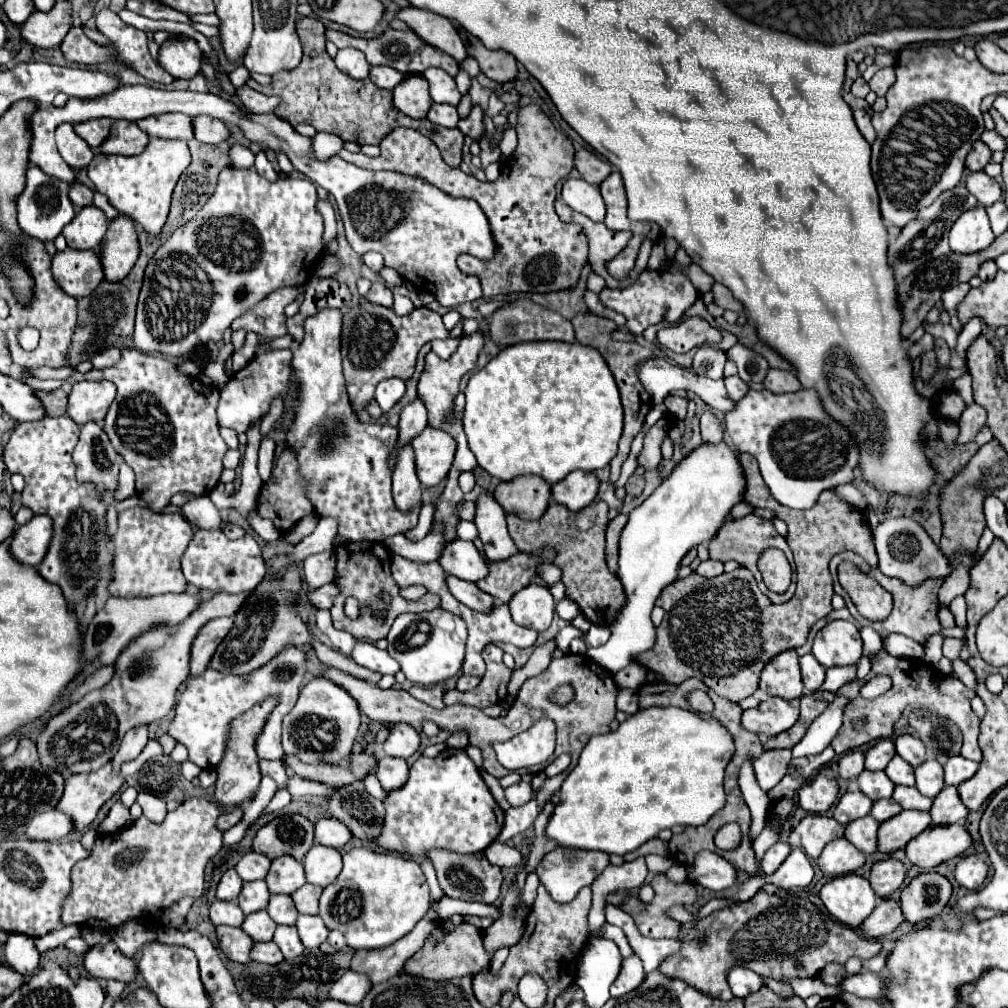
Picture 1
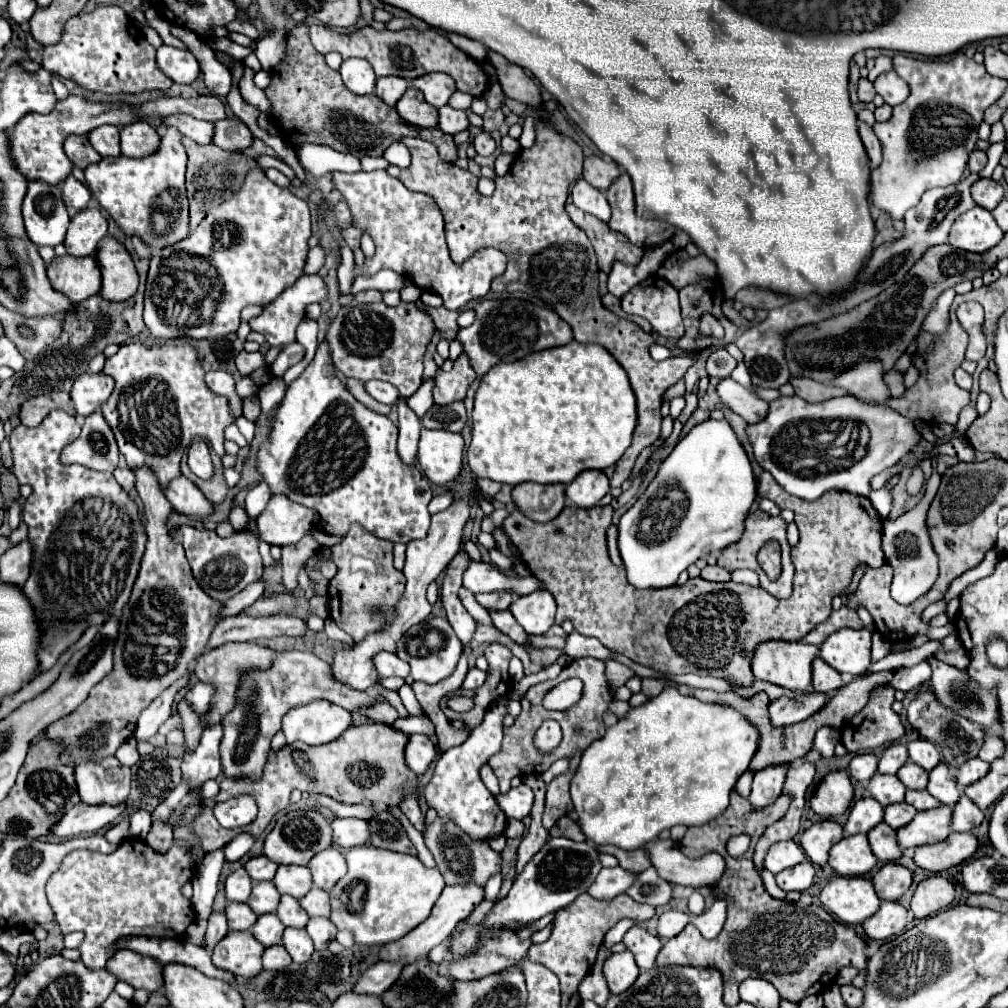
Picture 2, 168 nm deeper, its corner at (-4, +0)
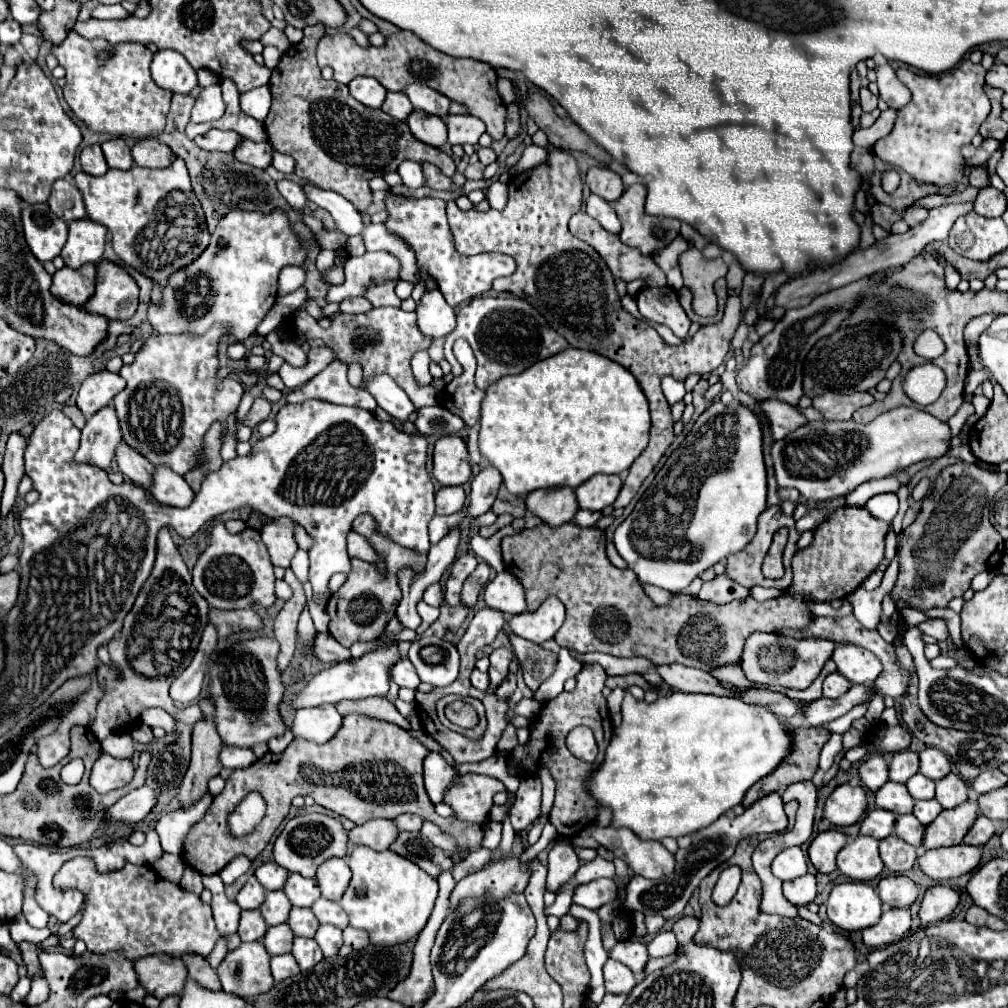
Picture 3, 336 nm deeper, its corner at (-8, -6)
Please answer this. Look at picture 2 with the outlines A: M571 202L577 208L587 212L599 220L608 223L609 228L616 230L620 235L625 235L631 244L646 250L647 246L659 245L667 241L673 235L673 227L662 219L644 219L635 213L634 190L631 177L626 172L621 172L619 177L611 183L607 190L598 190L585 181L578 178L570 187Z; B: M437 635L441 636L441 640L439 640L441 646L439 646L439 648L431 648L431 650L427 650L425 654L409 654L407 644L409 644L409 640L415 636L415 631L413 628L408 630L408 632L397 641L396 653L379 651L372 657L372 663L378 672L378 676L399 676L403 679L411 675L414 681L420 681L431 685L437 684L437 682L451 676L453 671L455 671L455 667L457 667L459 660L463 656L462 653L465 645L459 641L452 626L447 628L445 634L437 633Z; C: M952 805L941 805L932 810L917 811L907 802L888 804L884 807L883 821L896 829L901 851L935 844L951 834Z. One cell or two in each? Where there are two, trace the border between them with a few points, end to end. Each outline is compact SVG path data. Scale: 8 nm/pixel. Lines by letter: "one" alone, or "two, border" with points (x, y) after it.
A: two, border (604, 191), (603, 193), (611, 211), (608, 222)
B: two, border (396, 652), (409, 666), (410, 674)
C: two, border (918, 811), (905, 825), (896, 829)

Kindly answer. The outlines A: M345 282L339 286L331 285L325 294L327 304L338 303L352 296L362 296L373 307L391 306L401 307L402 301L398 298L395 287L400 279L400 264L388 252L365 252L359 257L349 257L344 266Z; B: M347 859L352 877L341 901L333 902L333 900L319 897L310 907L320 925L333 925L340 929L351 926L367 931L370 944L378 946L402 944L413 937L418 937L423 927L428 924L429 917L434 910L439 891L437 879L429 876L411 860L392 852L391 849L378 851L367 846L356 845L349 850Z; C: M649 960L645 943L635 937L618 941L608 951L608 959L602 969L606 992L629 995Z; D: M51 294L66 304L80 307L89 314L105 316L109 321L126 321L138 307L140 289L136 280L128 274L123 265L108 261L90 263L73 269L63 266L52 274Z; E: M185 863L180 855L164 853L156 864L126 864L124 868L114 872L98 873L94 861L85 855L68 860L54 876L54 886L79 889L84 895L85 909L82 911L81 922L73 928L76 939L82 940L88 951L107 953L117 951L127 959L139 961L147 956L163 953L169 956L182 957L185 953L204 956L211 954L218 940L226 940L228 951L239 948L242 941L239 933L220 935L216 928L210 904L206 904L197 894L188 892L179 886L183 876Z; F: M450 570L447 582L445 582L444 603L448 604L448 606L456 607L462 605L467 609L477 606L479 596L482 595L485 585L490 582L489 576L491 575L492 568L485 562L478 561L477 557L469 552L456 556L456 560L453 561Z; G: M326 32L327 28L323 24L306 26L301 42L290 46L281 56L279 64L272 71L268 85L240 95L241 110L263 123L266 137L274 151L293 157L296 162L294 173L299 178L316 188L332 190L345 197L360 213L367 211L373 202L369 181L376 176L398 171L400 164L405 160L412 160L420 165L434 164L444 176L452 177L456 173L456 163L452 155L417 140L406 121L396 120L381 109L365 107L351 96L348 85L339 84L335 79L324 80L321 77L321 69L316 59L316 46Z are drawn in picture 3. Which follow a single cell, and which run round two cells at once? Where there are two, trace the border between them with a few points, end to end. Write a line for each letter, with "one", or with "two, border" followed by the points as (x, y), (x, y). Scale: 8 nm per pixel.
A: two, border (397, 279), (387, 278), (372, 281), (365, 288), (364, 296)
B: two, border (338, 902), (347, 914), (350, 925)
C: two, border (608, 958), (611, 957), (624, 963), (637, 977)
D: two, border (97, 264), (95, 266), (94, 291), (80, 307)
E: two, border (151, 867), (162, 879), (178, 885)
F: two, border (479, 561), (464, 579), (459, 592), (461, 604)
G: two, border (268, 85), (271, 102), (262, 122)

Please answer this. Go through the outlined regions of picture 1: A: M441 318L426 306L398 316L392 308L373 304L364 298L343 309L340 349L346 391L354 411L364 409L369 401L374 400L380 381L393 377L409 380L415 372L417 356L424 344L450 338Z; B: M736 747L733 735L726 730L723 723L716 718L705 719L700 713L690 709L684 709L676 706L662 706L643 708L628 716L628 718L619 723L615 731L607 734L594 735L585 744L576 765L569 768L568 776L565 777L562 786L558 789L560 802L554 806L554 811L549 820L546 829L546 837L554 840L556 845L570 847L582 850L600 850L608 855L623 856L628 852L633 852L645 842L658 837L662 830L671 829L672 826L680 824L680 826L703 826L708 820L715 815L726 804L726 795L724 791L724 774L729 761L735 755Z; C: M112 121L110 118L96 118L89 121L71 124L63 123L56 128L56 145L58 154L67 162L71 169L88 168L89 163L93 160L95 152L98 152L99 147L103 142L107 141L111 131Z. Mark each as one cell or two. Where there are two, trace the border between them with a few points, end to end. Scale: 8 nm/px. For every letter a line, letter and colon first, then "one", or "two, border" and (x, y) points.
A: one
B: one
C: two, border (74, 126), (74, 131), (94, 152)

